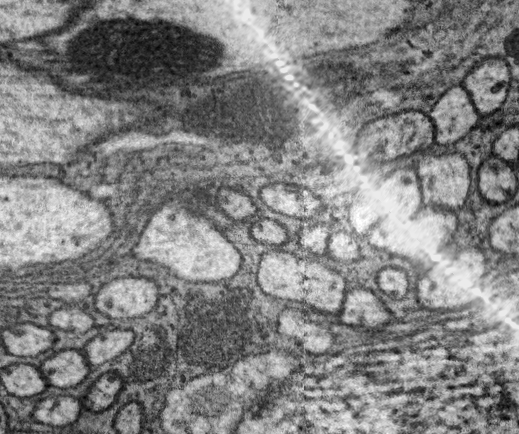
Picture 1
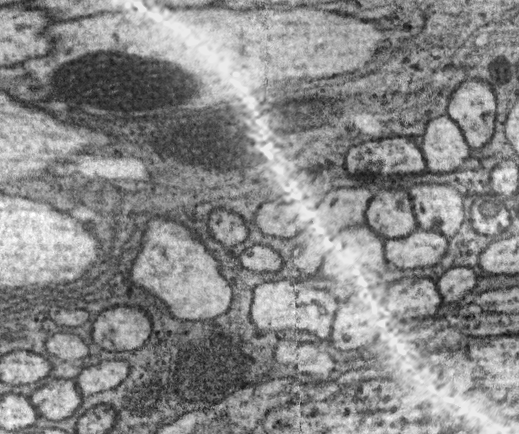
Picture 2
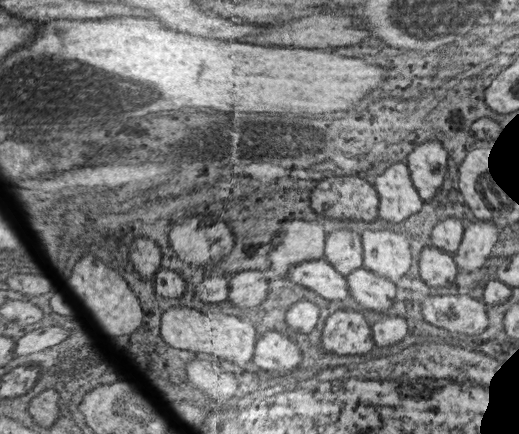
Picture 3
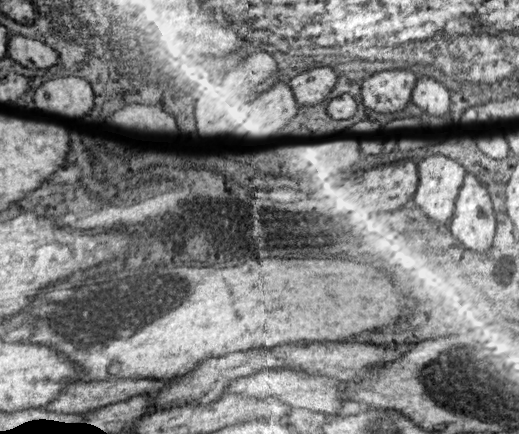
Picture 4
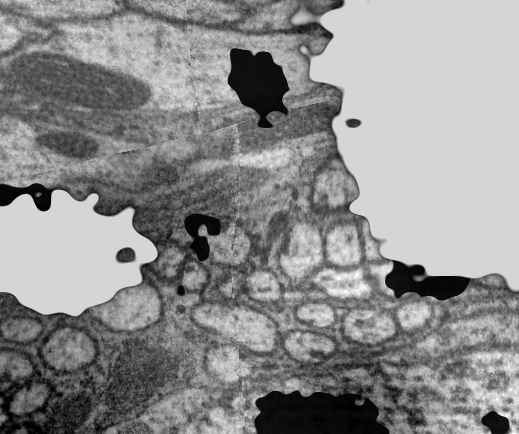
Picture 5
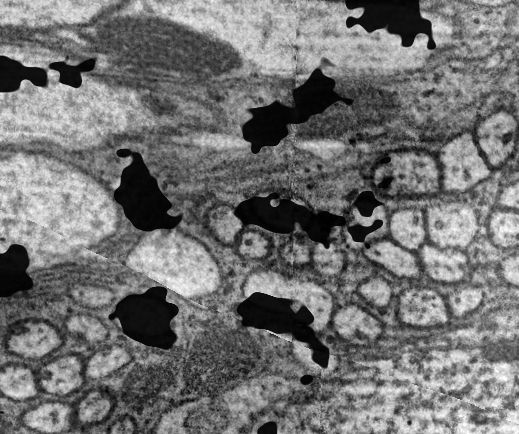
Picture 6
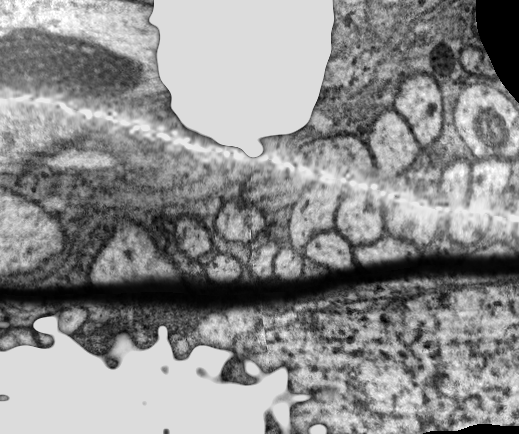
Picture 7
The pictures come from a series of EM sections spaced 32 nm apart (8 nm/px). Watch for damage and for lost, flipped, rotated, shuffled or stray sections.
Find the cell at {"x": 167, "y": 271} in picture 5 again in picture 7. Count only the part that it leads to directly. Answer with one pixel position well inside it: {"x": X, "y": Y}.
{"x": 193, "y": 237}

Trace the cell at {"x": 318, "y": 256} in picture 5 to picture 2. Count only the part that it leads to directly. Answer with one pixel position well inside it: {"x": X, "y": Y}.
{"x": 342, "y": 208}

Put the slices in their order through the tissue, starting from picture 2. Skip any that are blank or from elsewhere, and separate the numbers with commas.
2, 7, 1, 4, 3, 6, 5

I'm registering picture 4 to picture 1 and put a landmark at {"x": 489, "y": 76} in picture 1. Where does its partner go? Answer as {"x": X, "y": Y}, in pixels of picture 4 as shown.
{"x": 475, "y": 234}

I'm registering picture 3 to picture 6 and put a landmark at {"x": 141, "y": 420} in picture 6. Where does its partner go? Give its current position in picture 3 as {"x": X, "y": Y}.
{"x": 64, "y": 395}

